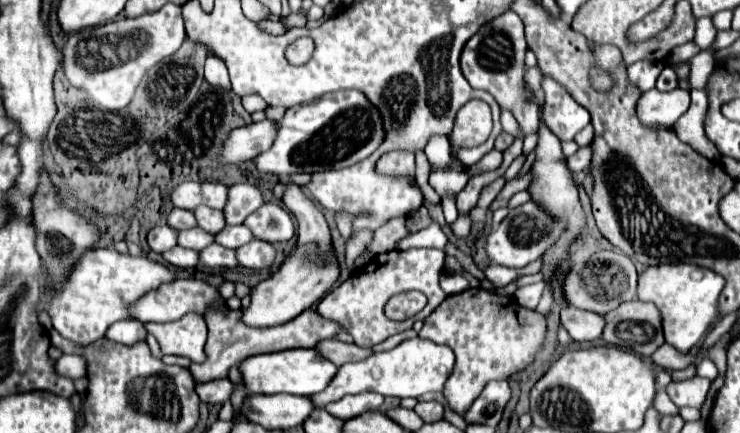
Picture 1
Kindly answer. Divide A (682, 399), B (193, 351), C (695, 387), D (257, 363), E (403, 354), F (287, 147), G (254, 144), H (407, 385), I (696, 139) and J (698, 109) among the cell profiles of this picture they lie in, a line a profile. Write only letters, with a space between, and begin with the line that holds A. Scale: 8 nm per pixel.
A C
B
D
E H
F
G
I J

